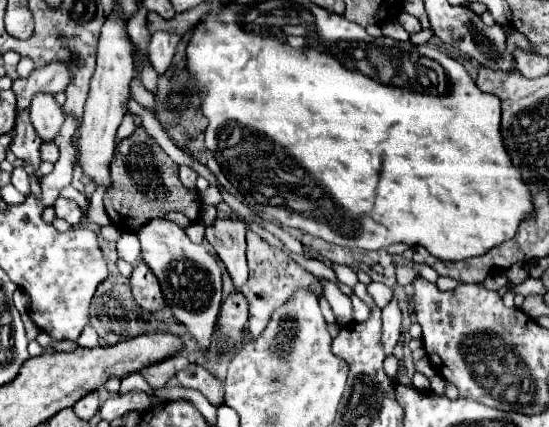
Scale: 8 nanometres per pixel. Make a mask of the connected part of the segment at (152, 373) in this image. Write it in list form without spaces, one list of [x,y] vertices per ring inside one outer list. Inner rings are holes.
[[[171,356],[171,358],[165,358],[161,362],[155,362],[151,366],[145,366],[141,370],[143,378],[149,382],[151,388],[159,388],[159,386],[165,386],[167,380],[171,376],[177,374],[177,370],[183,370],[185,366],[189,366],[189,360],[185,356]]]

